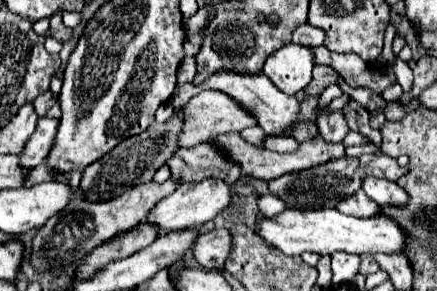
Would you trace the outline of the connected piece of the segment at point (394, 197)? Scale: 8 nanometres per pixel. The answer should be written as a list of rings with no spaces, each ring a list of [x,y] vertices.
[[[364,177],[362,191],[378,205],[404,205],[408,201],[408,195],[404,193],[404,189],[380,177]]]

